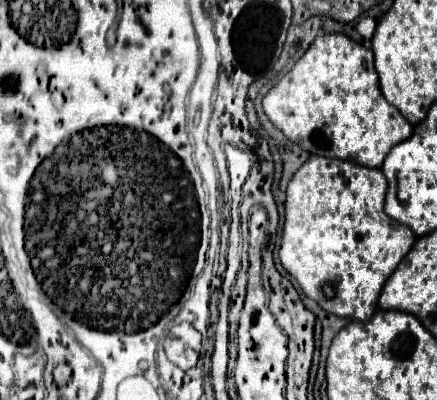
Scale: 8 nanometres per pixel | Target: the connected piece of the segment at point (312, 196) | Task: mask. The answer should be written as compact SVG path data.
M311 156L287 186L285 224L279 248L281 264L299 282L301 290L331 314L355 318L359 322L371 320L385 280L415 244L415 234L385 214L385 192L387 180L381 170L323 156Z

